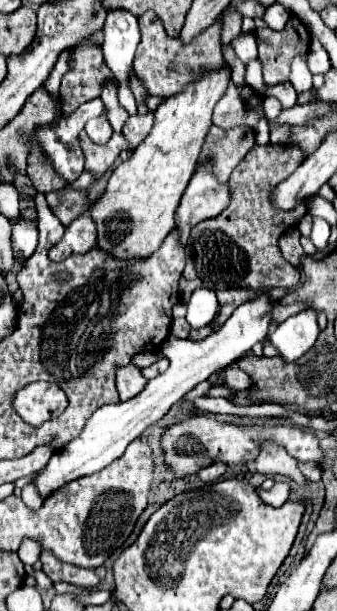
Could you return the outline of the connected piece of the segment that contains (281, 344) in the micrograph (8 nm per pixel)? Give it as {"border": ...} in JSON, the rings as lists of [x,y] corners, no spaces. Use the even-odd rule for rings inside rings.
{"border":[[[307,310],[297,316],[287,318],[271,332],[271,342],[281,352],[281,358],[285,362],[295,362],[301,358],[317,340],[319,336],[319,324],[317,324],[317,312]]]}

